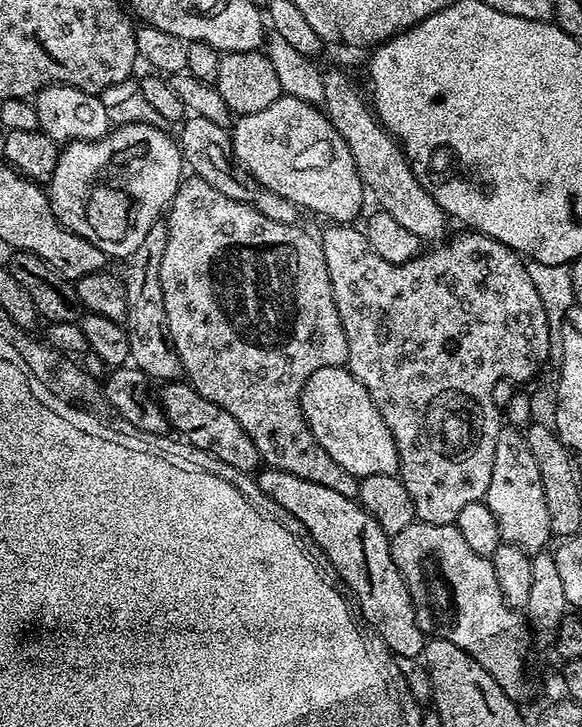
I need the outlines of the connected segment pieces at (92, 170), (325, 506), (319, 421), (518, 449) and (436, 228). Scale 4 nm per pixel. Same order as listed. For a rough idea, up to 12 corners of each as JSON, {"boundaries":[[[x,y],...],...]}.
{"boundaries":[[[152,124],[61,147],[63,228],[130,258],[176,197],[179,143]],[[265,467],[393,656],[423,657],[390,537],[351,496]],[[347,367],[310,374],[314,438],[357,478],[399,473],[394,438]],[[501,427],[483,503],[503,543],[529,554],[553,534],[542,470]],[[349,78],[323,107],[377,207],[428,244],[448,215]]]}

